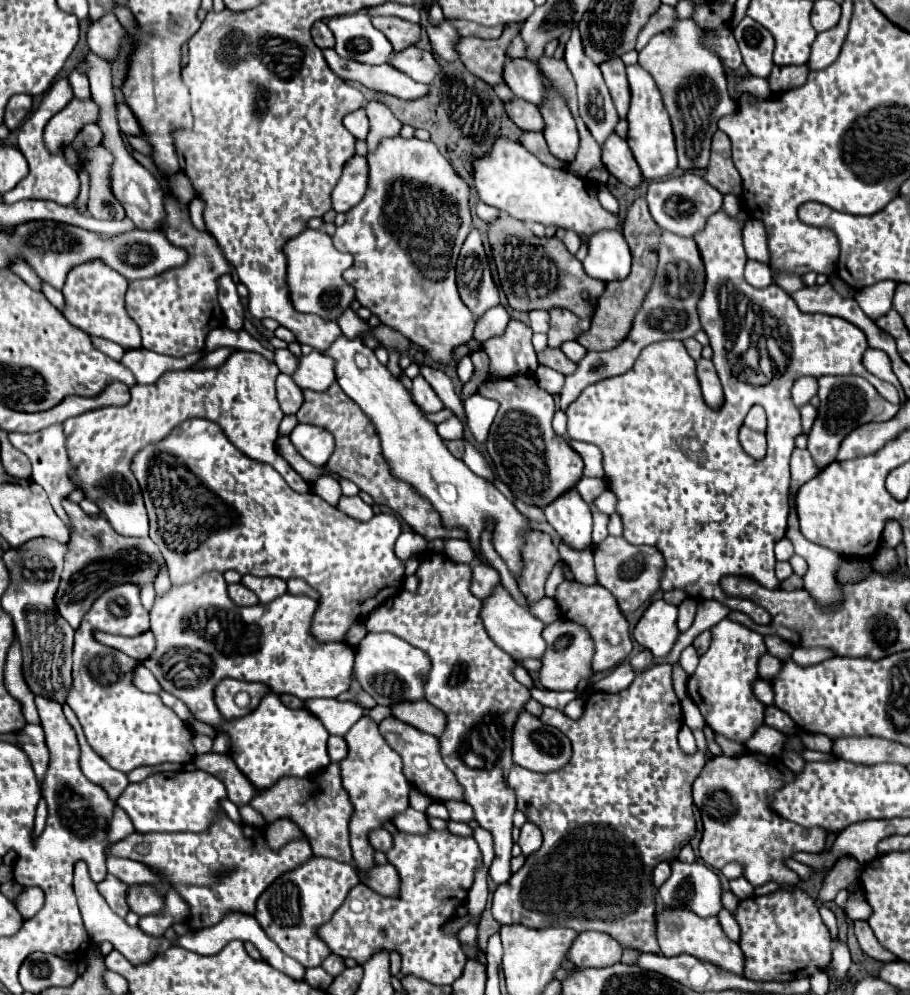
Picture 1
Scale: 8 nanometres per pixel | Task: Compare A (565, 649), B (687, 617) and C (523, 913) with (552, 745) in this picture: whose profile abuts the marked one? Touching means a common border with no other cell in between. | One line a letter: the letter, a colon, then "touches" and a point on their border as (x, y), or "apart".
A: apart
B: apart
C: touches (561, 767)

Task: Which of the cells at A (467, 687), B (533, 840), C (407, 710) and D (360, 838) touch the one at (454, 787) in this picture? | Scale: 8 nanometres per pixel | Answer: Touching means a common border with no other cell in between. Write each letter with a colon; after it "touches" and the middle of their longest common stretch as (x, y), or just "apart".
A: touches (450, 769)
B: apart
C: touches (414, 726)
D: touches (396, 753)

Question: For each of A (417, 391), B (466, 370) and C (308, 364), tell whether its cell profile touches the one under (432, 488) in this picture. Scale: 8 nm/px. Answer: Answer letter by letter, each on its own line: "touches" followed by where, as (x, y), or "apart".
A: touches (415, 402)
B: apart
C: touches (334, 365)

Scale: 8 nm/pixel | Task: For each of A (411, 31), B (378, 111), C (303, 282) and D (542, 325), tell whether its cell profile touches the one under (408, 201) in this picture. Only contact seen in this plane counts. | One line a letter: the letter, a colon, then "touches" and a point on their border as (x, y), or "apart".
A: apart
B: touches (381, 141)
C: touches (347, 267)
D: apart

